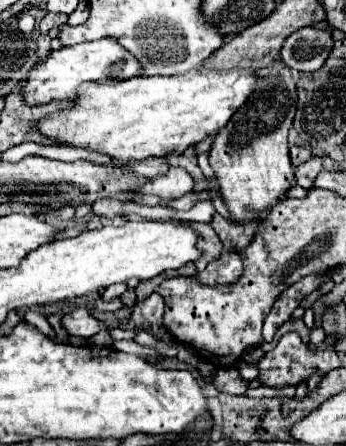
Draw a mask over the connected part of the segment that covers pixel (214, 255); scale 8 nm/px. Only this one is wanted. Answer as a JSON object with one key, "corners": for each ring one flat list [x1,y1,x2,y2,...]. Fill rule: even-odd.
{"corners":[[197,224,193,226,197,232,199,232,199,248,203,250,203,258,195,262,195,268,197,272,203,272,207,264,211,264,213,260,217,260,223,252,223,244,217,236,217,232,209,226,209,224]]}

